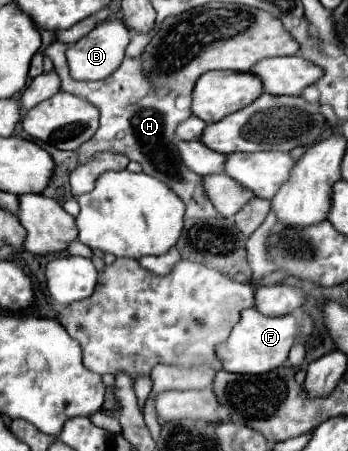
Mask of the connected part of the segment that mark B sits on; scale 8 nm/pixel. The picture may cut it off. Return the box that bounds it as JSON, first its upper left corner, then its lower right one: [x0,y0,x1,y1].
[67,20,131,80]

